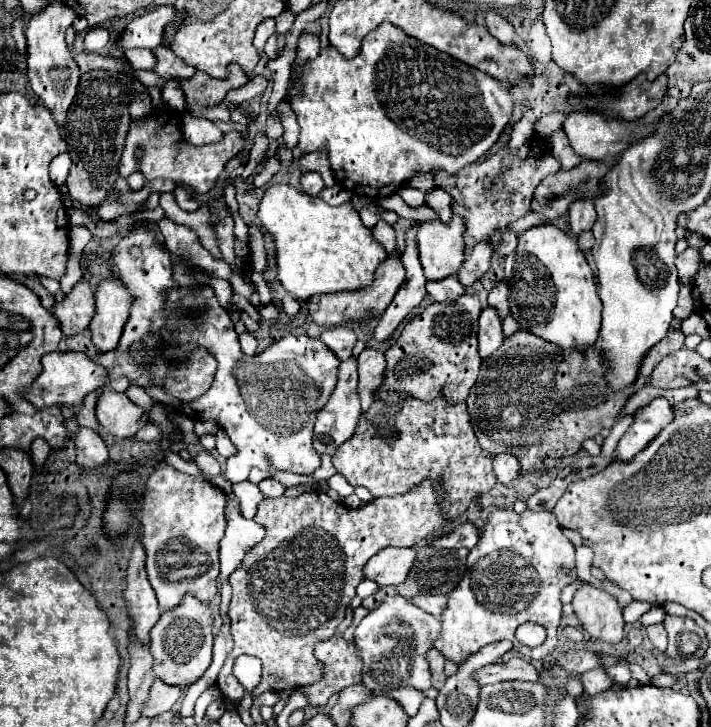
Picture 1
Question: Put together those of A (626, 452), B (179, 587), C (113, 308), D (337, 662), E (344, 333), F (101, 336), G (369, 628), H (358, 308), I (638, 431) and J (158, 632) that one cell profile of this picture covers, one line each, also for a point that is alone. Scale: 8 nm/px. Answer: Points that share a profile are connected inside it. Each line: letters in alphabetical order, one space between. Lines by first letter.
A I
B
C F
D
E
G
H
J

